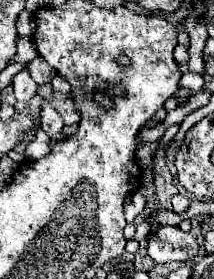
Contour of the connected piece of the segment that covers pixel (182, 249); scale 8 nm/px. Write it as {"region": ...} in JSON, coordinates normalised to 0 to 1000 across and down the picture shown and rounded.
{"region":[[[766,806],[729,821],[729,842],[692,842],[692,914],[720,928],[720,943],[841,943],[841,935],[897,935],[925,907],[916,849],[888,828],[850,828],[841,814]]]}

